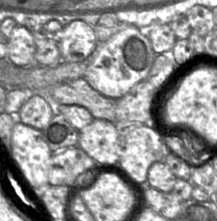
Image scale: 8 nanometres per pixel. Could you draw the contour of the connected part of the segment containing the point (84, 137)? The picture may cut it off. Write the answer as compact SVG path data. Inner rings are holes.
M94 118L80 130L78 146L97 163L118 163L119 131L116 123Z

